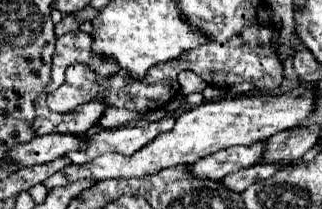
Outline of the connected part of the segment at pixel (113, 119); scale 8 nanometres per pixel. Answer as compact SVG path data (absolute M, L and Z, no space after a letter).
M107 108L99 120L101 128L117 128L133 120L141 120L143 112L133 112L133 110L123 110L123 108Z

